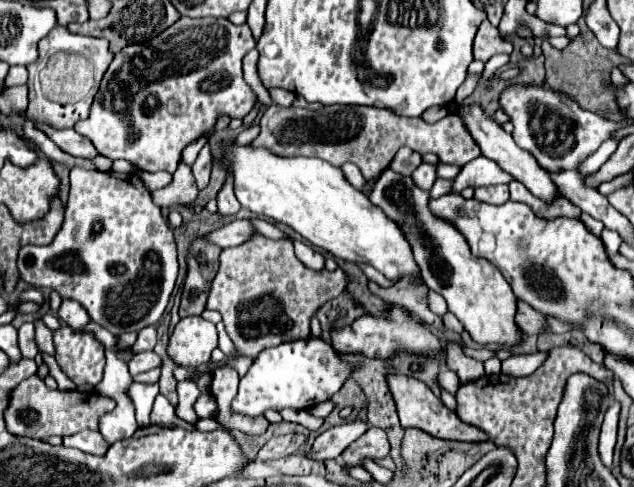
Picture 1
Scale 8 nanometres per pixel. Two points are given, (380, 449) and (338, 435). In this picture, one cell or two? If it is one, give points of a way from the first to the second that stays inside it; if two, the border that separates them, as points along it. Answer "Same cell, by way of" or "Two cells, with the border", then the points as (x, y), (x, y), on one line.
Two cells, with the border (339, 460), (341, 454), (356, 439), (363, 436), (370, 426)

